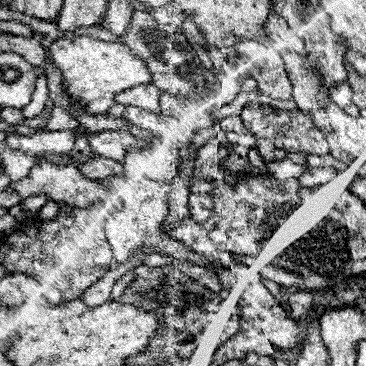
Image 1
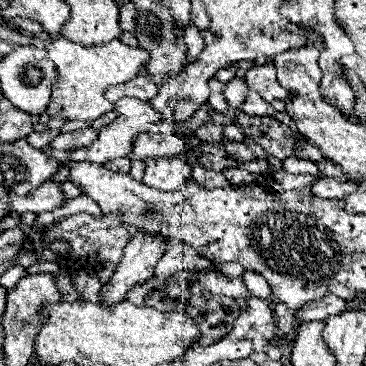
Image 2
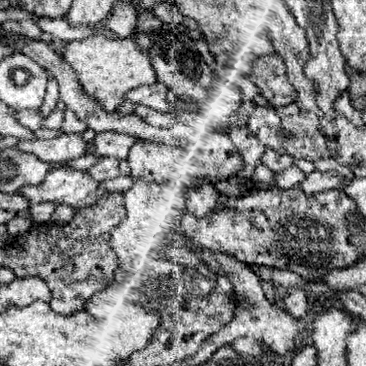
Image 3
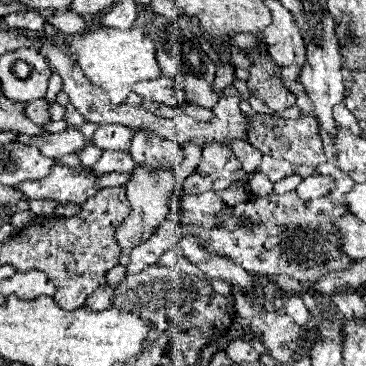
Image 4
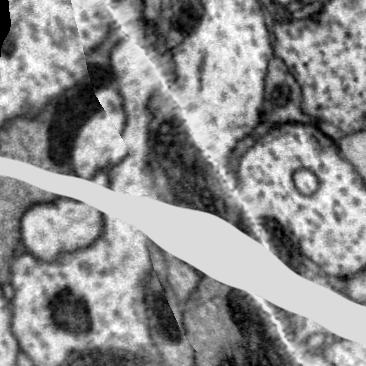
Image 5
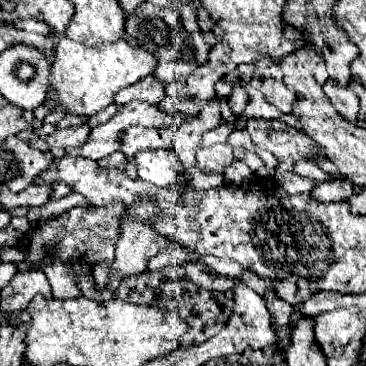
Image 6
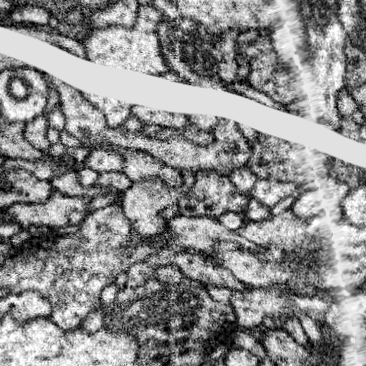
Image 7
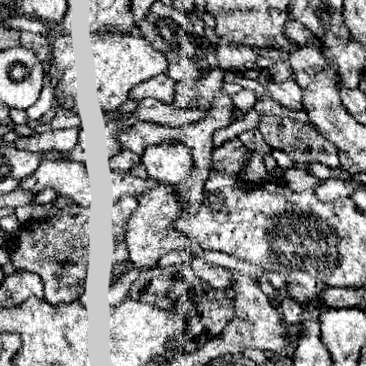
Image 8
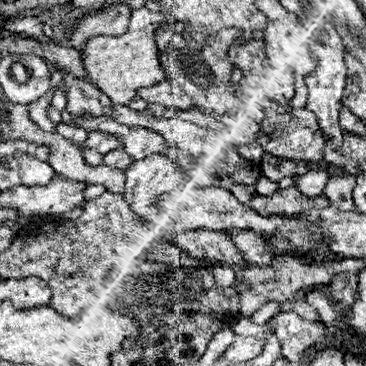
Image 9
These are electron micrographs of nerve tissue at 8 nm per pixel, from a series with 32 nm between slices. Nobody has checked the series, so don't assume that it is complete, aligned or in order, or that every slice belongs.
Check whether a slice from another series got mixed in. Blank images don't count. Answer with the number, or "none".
5

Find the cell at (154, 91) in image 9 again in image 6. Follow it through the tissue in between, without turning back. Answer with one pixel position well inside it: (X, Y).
(149, 89)

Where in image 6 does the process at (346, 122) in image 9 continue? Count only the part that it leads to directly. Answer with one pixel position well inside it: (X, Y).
(345, 101)

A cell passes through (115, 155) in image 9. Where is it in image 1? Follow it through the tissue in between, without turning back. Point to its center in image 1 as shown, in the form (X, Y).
(98, 170)

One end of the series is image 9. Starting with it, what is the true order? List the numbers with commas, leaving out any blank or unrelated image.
9, 7, 4, 3, 1, 8, 6, 2

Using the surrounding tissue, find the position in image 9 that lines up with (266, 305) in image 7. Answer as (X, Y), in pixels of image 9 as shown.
(271, 288)

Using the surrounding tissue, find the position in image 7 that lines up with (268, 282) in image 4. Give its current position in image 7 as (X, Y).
(266, 296)

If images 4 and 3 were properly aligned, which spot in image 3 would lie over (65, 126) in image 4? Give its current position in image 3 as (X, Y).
(63, 132)

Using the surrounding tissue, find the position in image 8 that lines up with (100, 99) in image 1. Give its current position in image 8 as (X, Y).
(120, 91)

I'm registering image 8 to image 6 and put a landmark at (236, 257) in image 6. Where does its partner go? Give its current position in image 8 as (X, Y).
(247, 255)

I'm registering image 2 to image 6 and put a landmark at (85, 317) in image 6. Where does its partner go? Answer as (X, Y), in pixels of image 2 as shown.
(91, 321)

